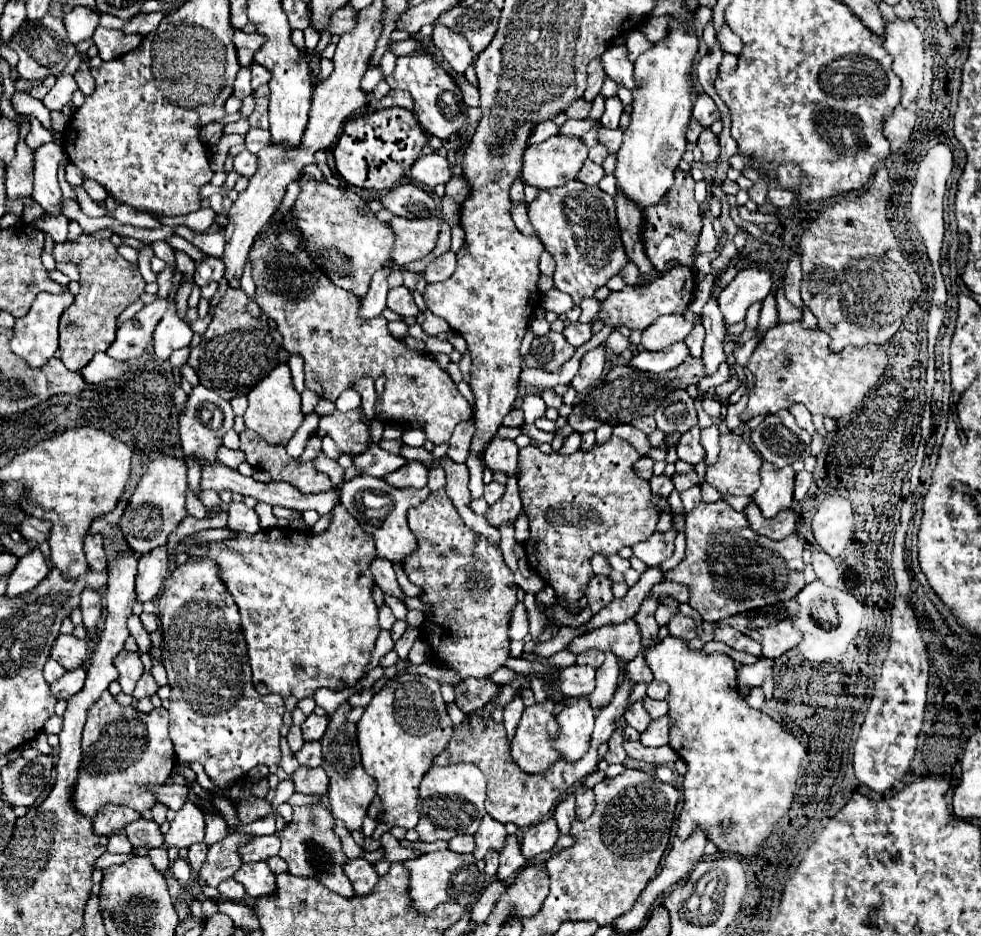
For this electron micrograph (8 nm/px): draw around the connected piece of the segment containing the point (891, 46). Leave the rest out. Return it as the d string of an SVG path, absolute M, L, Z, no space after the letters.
M896 19L886 23L884 49L894 57L892 69L902 81L902 105L910 105L922 85L926 71L924 37L918 33L914 21Z

